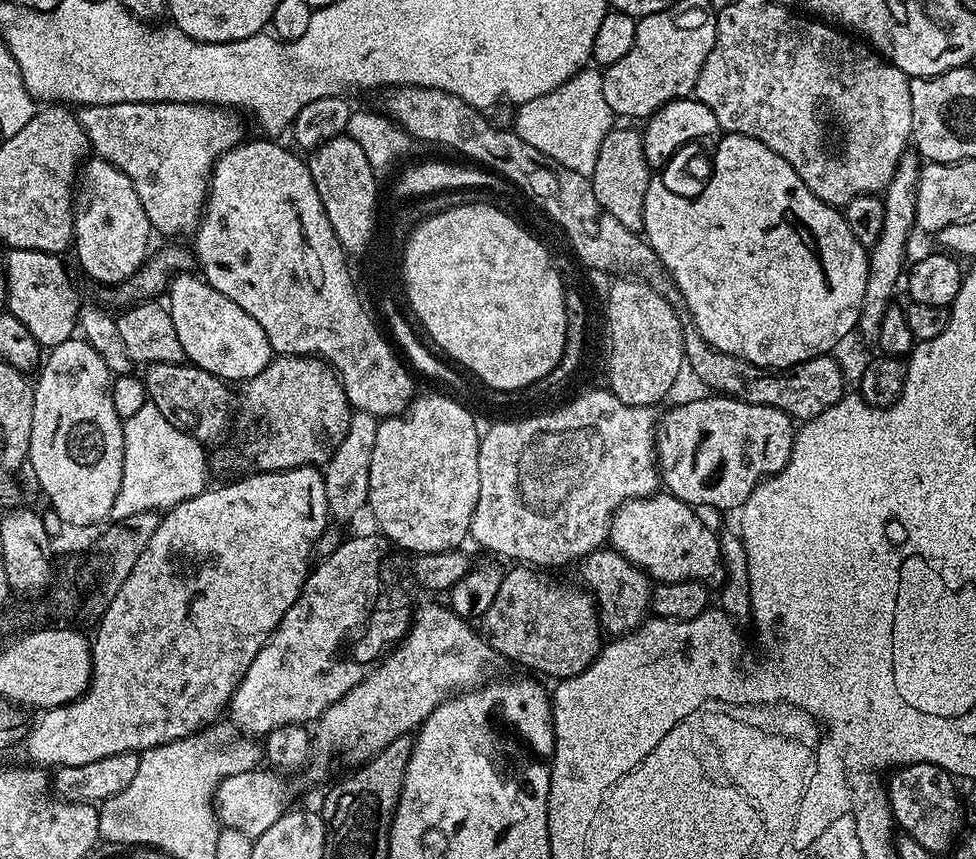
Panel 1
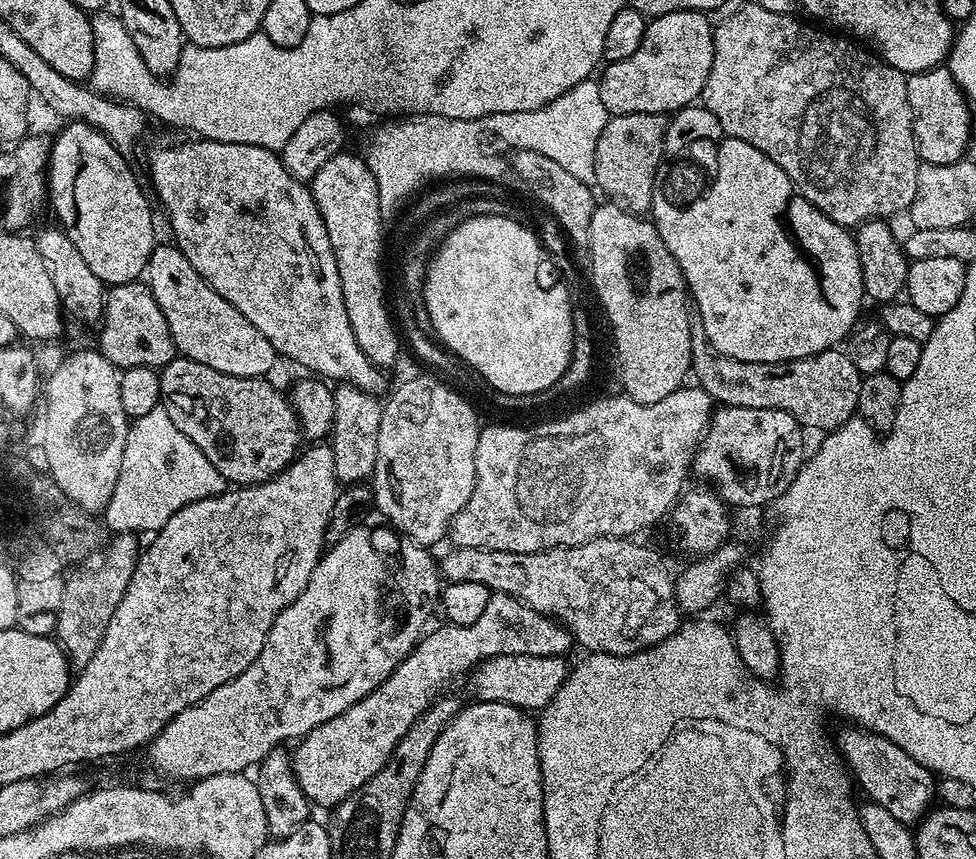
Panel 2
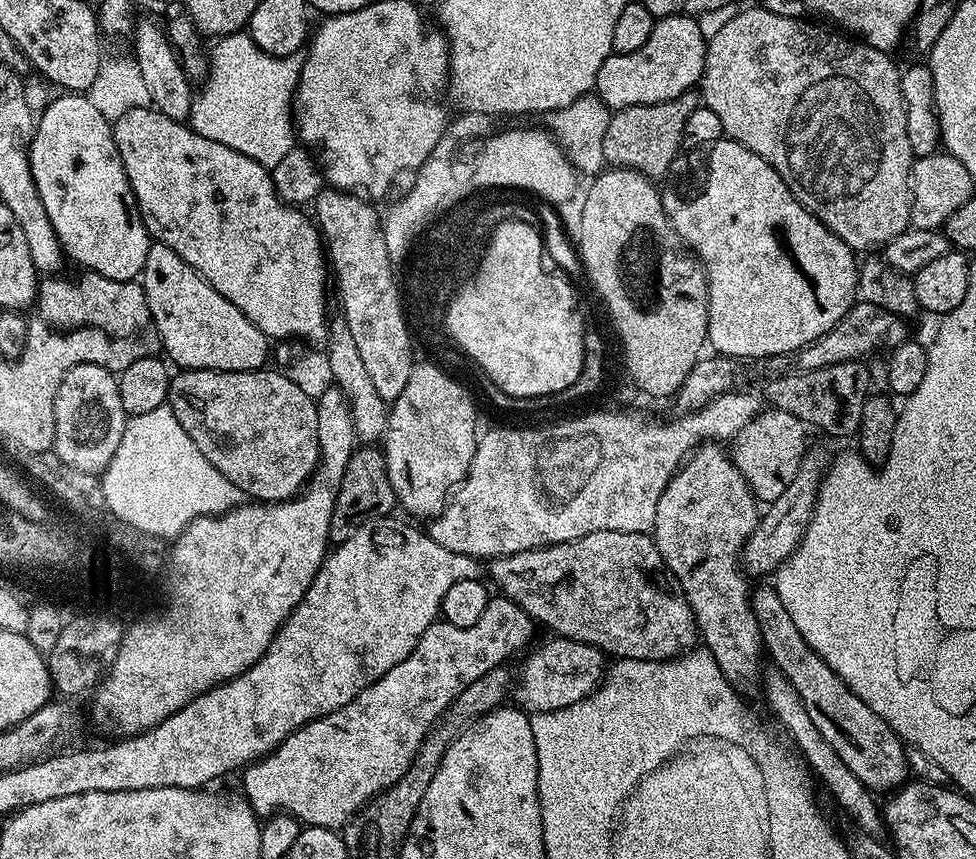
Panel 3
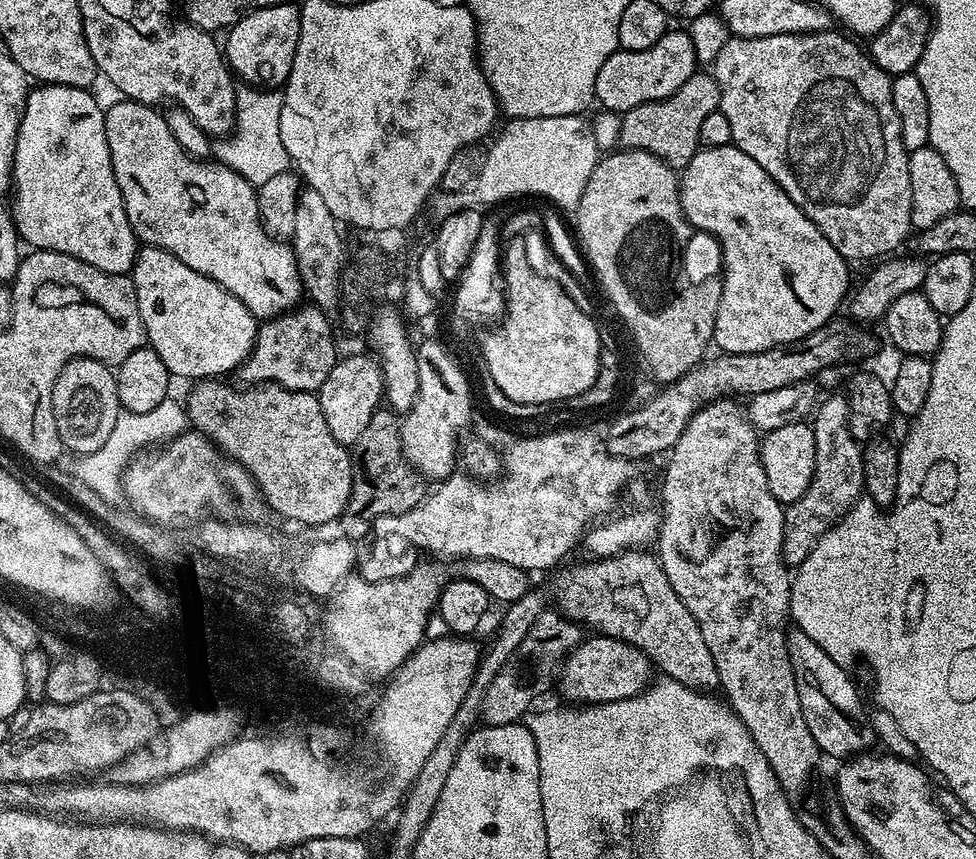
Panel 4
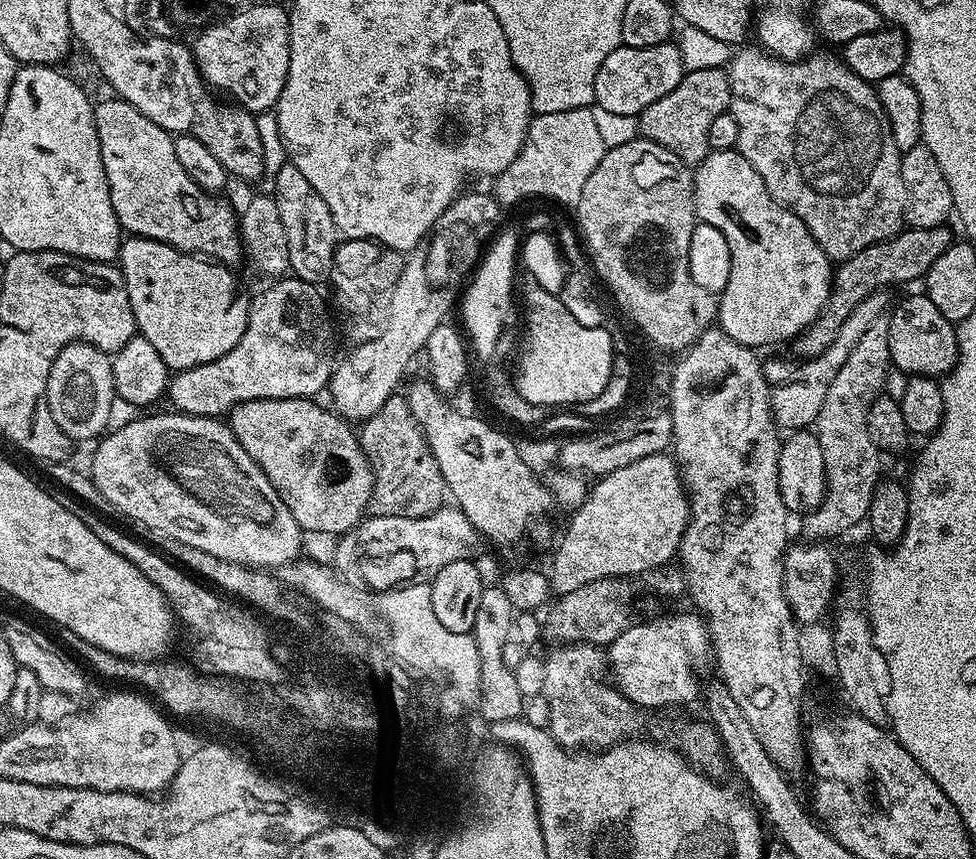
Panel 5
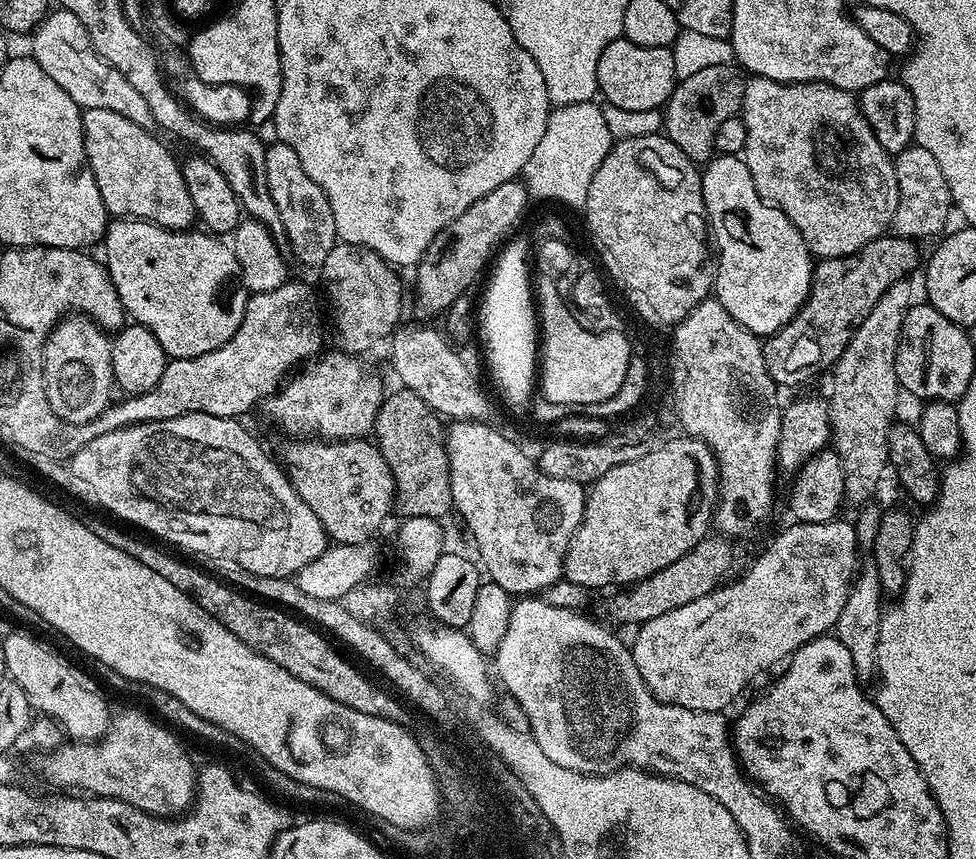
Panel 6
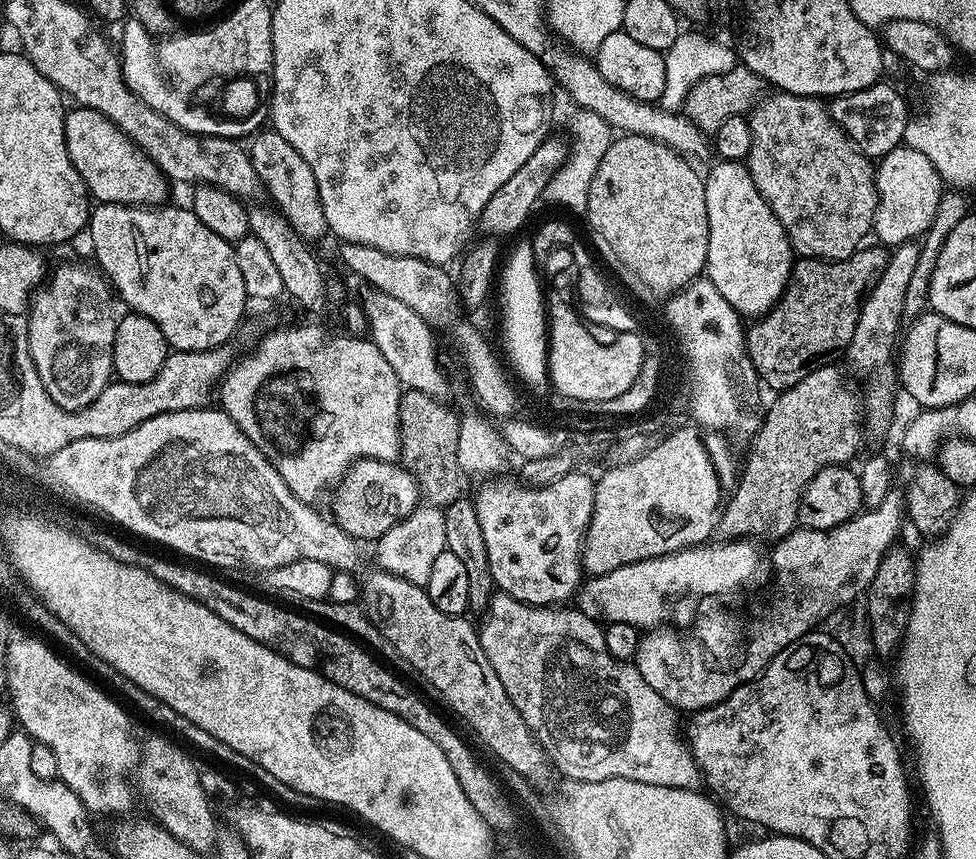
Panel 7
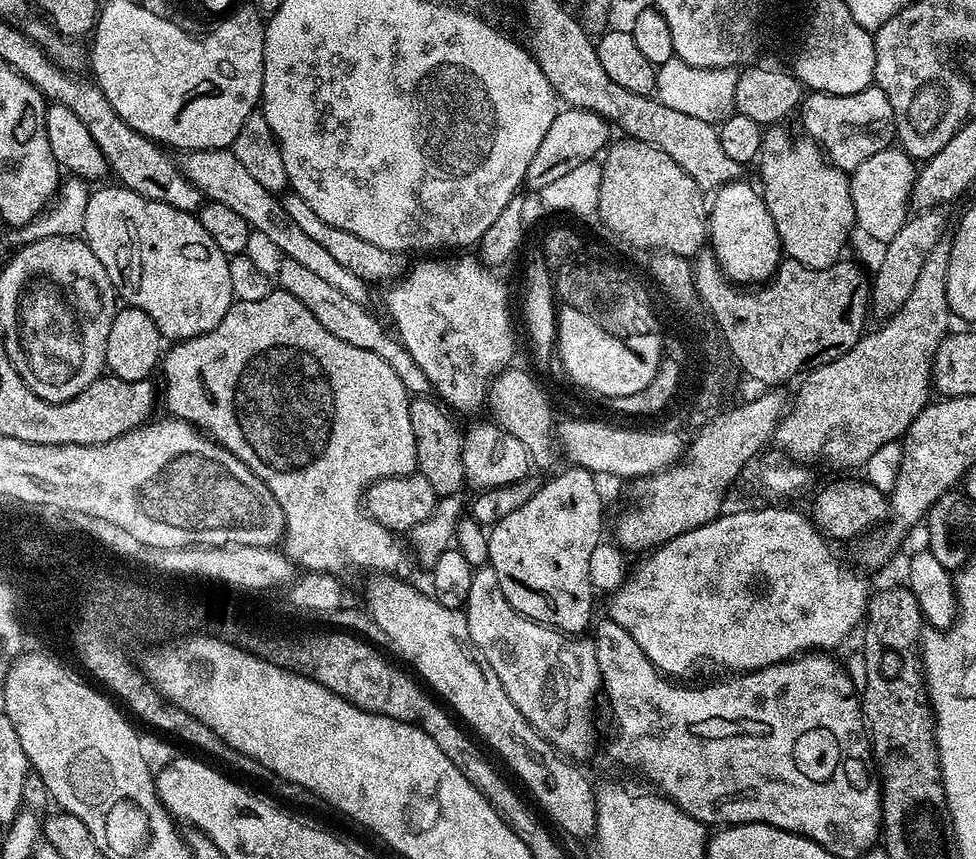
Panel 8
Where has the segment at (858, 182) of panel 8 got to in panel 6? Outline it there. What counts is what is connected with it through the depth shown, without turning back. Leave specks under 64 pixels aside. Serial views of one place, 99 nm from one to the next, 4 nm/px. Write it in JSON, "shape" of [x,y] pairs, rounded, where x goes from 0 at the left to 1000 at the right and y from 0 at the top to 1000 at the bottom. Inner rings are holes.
{"shape":[[[931,170],[917,178],[916,190],[922,227],[920,244],[914,255],[917,274],[931,277],[959,274],[962,276],[972,264],[970,263],[971,250],[976,250],[977,239],[973,221],[969,217],[969,206],[961,194],[957,179],[953,179],[953,175],[942,170]]]}

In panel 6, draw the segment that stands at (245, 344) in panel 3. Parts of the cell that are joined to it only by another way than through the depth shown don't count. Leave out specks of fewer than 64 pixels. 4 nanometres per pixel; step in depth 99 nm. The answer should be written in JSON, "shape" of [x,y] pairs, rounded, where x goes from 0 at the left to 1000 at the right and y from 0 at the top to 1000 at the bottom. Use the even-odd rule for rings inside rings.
{"shape":[[[119,254],[112,260],[105,281],[105,303],[111,313],[111,322],[121,338],[128,364],[138,376],[154,384],[154,389],[162,393],[162,403],[166,403],[177,419],[199,418],[201,413],[221,407],[233,398],[244,384],[256,346],[248,328],[244,300],[237,288],[231,281],[228,284],[224,274],[212,268],[201,269],[167,265],[154,256]]]}

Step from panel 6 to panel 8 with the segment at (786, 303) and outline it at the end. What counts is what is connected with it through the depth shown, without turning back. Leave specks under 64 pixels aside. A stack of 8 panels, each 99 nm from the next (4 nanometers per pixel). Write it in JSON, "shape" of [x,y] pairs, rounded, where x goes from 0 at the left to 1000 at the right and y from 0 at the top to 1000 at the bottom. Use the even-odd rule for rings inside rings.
{"shape":[[[765,208],[749,210],[746,214],[733,220],[727,233],[725,247],[725,279],[727,292],[738,306],[738,314],[755,333],[778,333],[788,326],[795,318],[795,312],[801,302],[801,290],[797,268],[793,268],[793,254],[789,254],[789,244],[785,244],[782,227],[774,218],[764,212]]]}

